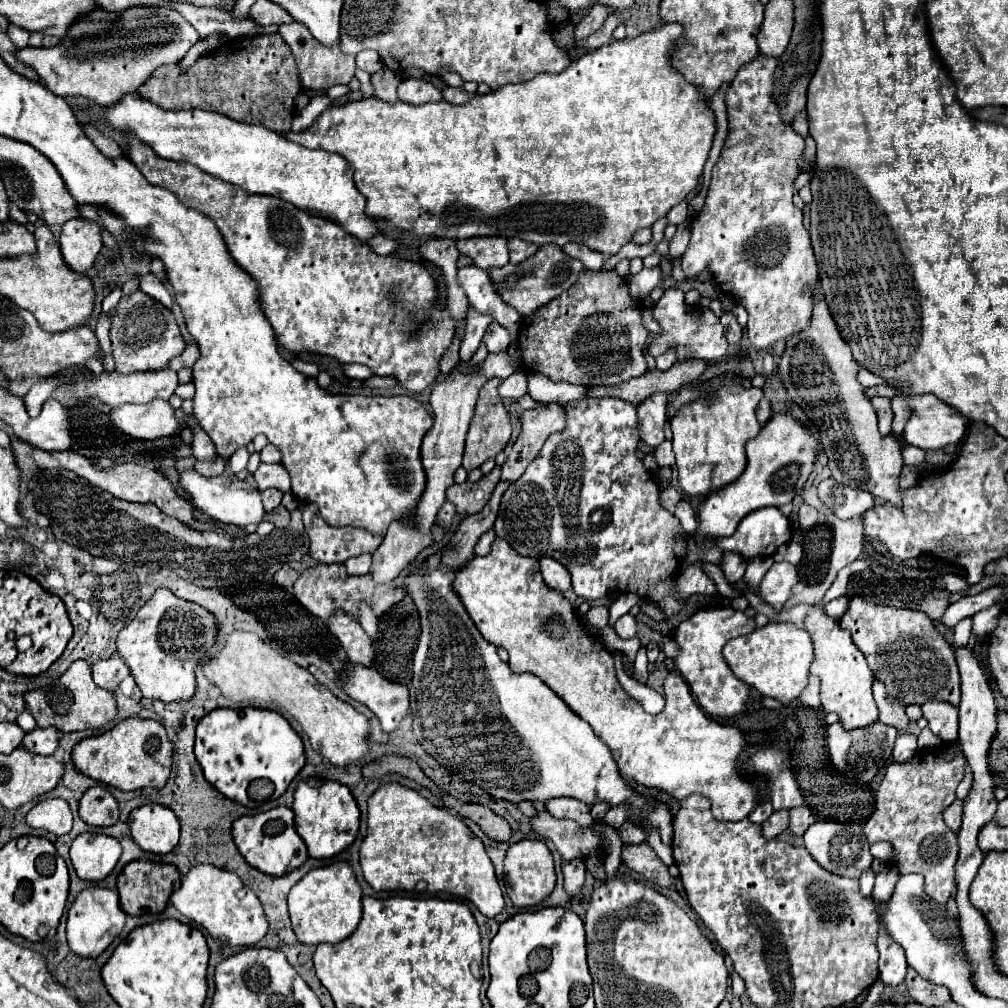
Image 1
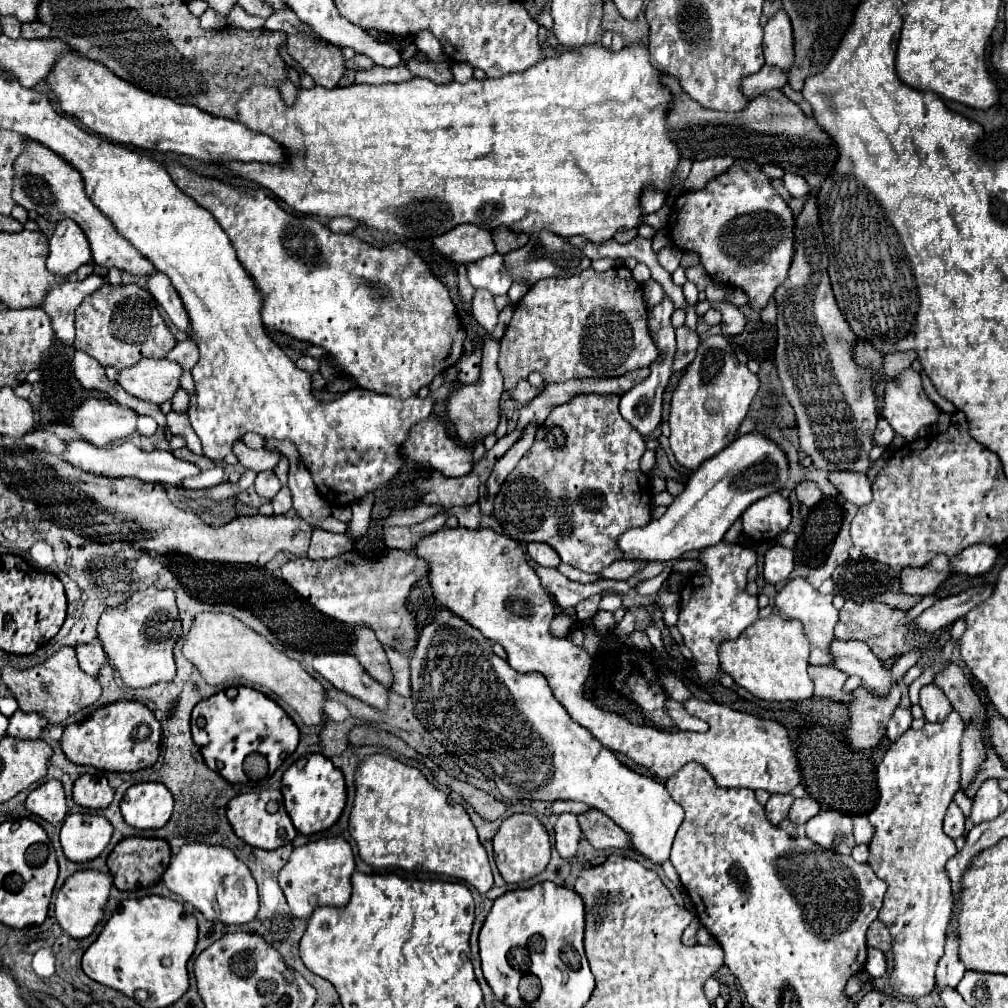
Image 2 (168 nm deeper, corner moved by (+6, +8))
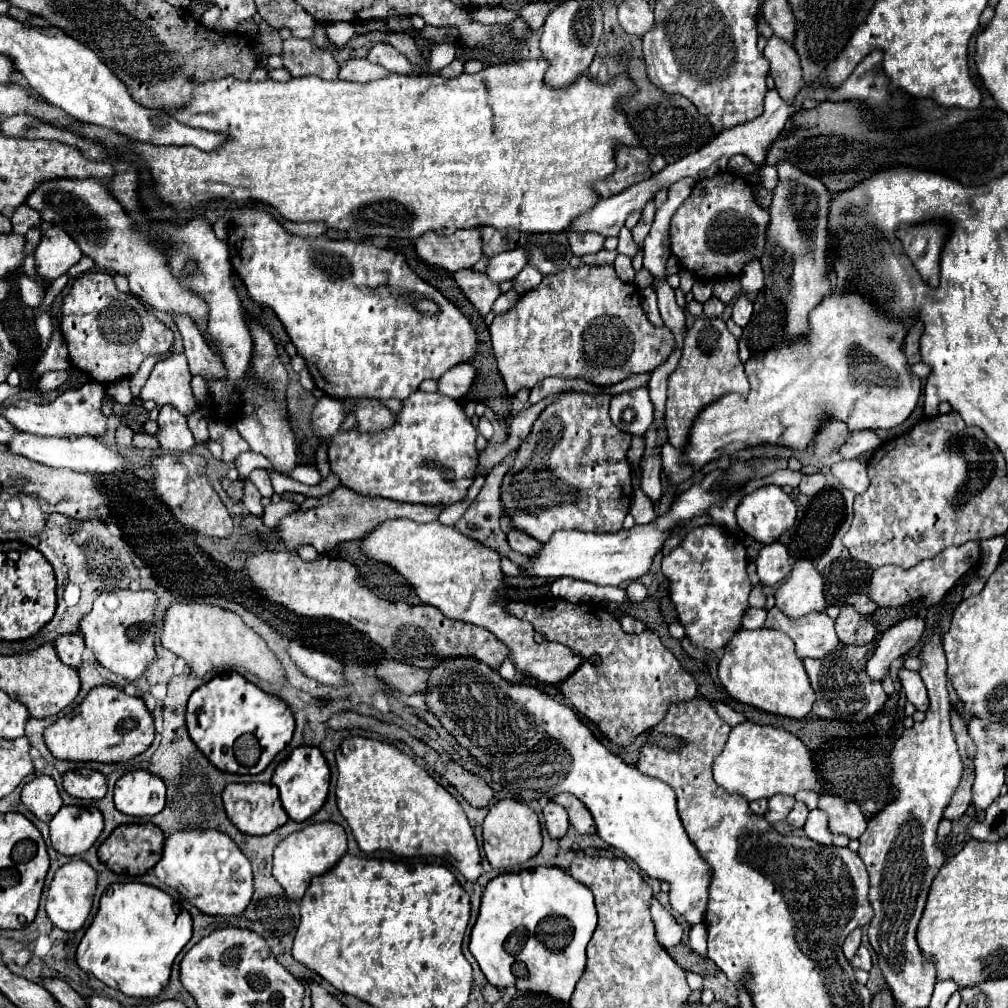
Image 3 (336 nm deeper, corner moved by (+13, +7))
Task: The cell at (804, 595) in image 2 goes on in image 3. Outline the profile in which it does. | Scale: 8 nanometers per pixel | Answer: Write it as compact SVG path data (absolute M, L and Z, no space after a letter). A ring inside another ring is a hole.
M798 559L792 565L790 577L776 591L776 607L782 609L788 617L796 619L812 611L824 611L824 591L822 575L814 569L812 561Z

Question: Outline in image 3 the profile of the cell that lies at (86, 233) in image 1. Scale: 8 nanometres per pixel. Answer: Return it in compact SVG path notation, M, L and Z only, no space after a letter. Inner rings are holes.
M52 227L42 233L42 239L34 251L36 271L46 281L54 281L60 275L68 273L68 269L76 265L80 257L80 247L60 227Z

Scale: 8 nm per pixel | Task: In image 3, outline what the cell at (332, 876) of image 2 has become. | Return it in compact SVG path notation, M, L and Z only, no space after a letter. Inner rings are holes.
M312 823L284 837L274 849L274 879L284 887L288 897L302 899L314 875L330 871L346 855L346 831L338 823Z

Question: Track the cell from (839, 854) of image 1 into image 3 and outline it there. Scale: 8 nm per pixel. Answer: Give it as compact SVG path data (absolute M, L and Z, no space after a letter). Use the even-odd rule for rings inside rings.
M814 809L810 811L810 817L804 825L804 833L816 841L816 843L822 843L822 845L836 845L836 847L848 847L848 837L846 835L838 835L838 833L832 833L828 829L828 815L820 809Z

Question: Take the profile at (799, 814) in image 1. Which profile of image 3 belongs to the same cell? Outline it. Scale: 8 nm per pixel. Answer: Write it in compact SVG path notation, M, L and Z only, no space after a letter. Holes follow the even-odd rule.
M796 803L794 809L788 813L786 821L792 825L792 827L802 827L808 819L808 807L804 803Z

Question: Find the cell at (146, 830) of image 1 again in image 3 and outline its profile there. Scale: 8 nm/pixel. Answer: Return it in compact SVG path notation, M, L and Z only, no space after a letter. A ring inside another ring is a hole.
M132 771L118 779L114 787L114 803L126 815L146 817L164 809L166 785L162 777L150 771Z

